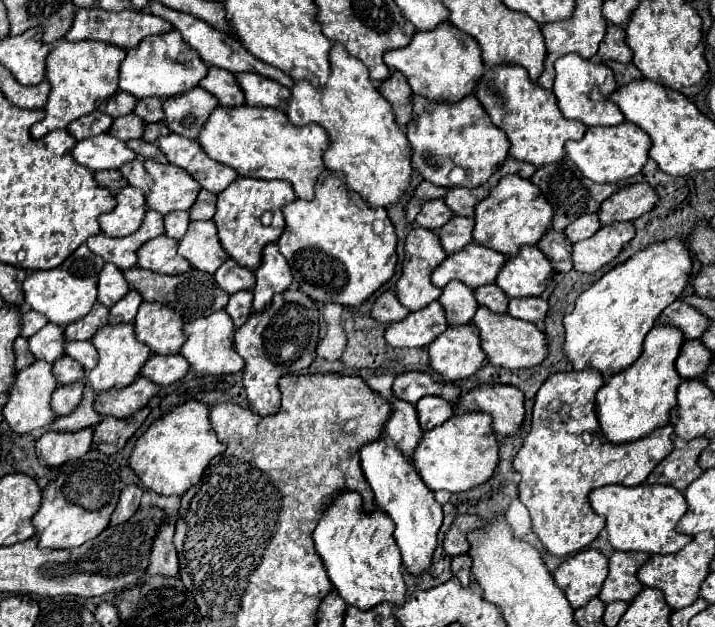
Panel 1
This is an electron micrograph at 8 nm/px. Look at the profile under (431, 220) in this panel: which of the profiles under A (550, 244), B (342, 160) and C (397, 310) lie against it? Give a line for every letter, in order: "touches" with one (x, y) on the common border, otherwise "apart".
A: apart
B: apart
C: apart

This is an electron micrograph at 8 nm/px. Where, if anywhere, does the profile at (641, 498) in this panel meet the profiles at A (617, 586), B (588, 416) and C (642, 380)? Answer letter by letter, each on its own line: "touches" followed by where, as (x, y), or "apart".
A: touches (633, 550)
B: touches (607, 485)
C: apart

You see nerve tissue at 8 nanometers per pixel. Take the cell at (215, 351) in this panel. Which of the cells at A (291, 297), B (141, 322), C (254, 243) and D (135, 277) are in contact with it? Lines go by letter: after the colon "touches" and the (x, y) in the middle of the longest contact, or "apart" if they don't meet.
A: touches (233, 339)
B: touches (185, 337)
C: apart
D: touches (205, 316)

